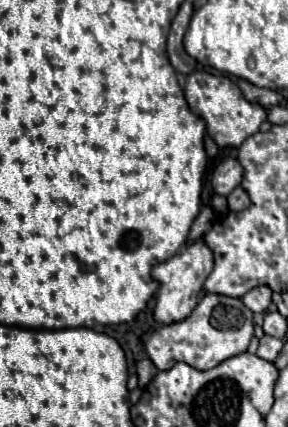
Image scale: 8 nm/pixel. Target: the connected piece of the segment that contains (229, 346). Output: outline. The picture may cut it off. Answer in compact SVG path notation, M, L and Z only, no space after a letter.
M206 293L184 321L162 325L160 329L150 329L140 339L144 343L148 359L156 365L158 371L172 369L176 361L182 361L198 371L208 371L220 365L222 361L244 353L252 335L252 311L240 299Z

